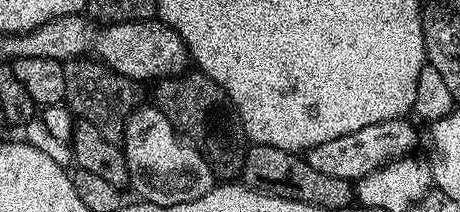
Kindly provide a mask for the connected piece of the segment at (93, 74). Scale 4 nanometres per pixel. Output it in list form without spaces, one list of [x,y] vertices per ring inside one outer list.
[[[77,58],[63,63],[65,72],[65,104],[76,119],[93,124],[110,142],[118,143],[123,136],[123,128],[128,114],[136,109],[136,83],[130,78],[122,78],[113,70],[108,70],[101,62]]]

